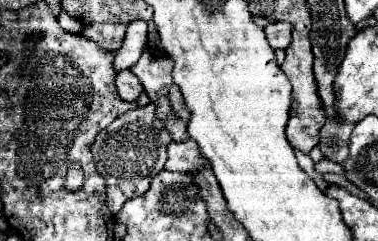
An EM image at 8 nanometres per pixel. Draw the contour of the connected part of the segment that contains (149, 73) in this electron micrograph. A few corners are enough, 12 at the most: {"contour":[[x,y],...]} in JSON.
{"contour":[[145,46],[129,70],[173,142],[189,138],[167,100],[173,60]]}

